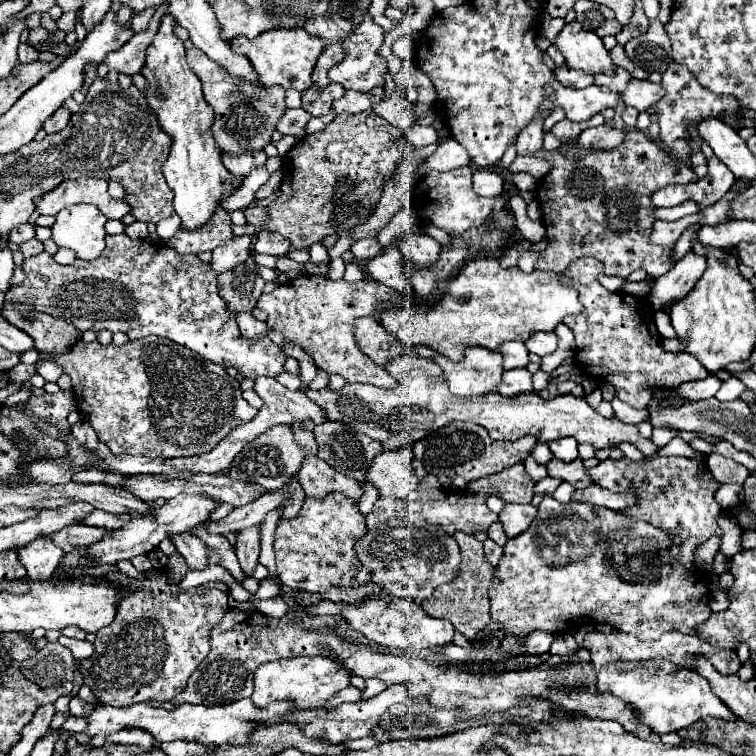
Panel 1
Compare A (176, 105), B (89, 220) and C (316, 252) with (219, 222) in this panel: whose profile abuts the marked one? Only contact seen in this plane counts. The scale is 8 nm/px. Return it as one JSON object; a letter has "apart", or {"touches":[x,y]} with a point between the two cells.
{"A":{"touches":[204,224]},"B":"apart","C":"apart"}

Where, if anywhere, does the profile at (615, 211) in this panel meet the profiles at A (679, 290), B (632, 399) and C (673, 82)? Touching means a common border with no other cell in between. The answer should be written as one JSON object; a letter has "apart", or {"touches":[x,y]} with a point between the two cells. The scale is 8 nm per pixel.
{"A":{"touches":[664,274]},"B":{"touches":[583,257]},"C":{"touches":[670,154]}}

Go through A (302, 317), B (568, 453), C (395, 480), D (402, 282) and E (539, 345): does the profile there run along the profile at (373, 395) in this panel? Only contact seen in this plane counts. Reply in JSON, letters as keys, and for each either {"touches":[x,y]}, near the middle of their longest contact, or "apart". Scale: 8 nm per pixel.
{"A":{"touches":[377,385]},"B":{"touches":[565,437]},"C":{"touches":[398,449]},"D":"apart","E":"apart"}

